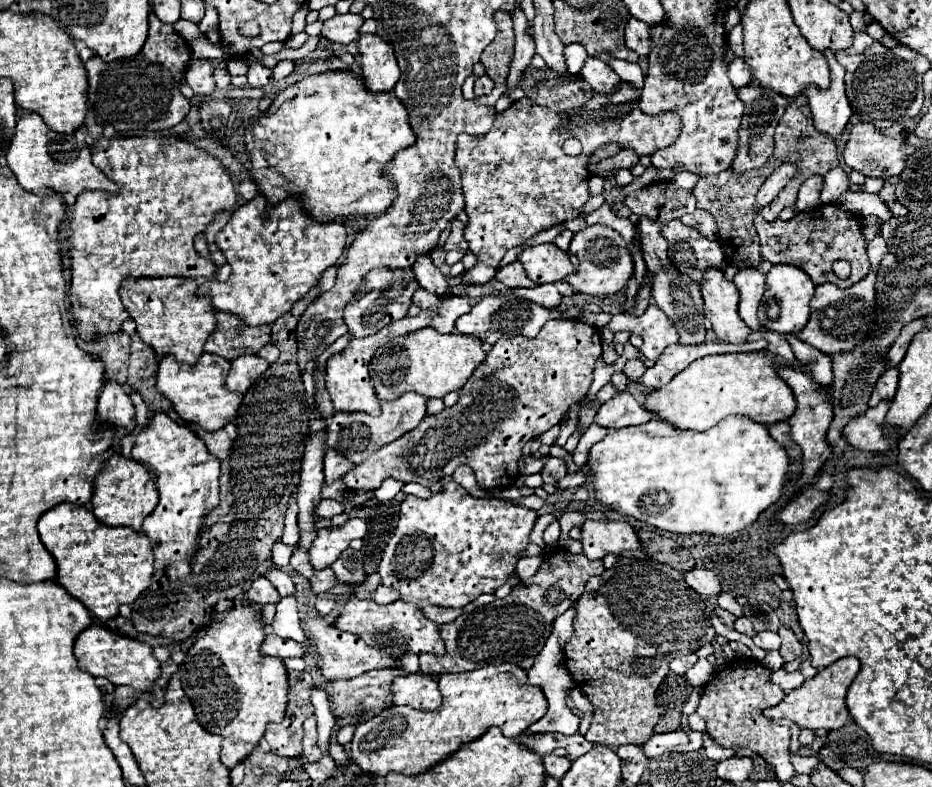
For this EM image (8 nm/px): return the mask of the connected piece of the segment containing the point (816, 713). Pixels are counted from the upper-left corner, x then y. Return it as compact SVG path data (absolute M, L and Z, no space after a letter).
M842 657L840 661L832 663L830 667L820 669L812 679L808 679L802 687L790 691L780 705L764 709L764 717L768 719L790 719L798 727L814 729L814 731L832 731L840 729L848 721L848 707L846 707L846 691L854 681L860 669L860 661L856 657Z

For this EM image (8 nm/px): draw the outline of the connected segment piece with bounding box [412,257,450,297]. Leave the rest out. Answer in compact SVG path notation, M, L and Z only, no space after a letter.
M420 257L420 261L416 261L416 265L412 265L412 271L414 271L420 287L428 289L430 293L434 293L438 297L448 293L450 285L446 283L446 277L440 273L440 269L432 263L432 257Z

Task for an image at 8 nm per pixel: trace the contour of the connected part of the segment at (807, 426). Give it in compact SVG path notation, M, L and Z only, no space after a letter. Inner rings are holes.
M776 365L776 371L778 375L790 385L790 389L794 391L794 397L796 397L796 411L794 415L788 419L790 427L792 427L792 439L802 447L802 461L804 461L804 471L802 471L802 479L800 483L806 485L806 483L812 483L812 477L820 471L820 467L824 465L824 461L830 457L832 449L830 445L826 443L826 431L828 431L828 425L832 421L832 385L820 385L816 383L806 371L798 369L798 367L784 367L784 365Z

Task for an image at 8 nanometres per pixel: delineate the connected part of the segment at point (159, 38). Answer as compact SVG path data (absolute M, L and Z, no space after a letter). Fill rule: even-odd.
M150 13L150 33L142 51L130 59L102 61L98 55L84 63L88 71L88 105L100 125L112 125L118 133L136 133L136 131L160 131L178 125L190 111L190 101L180 93L182 75L190 63L188 41L182 39L172 25L162 23L154 13Z

